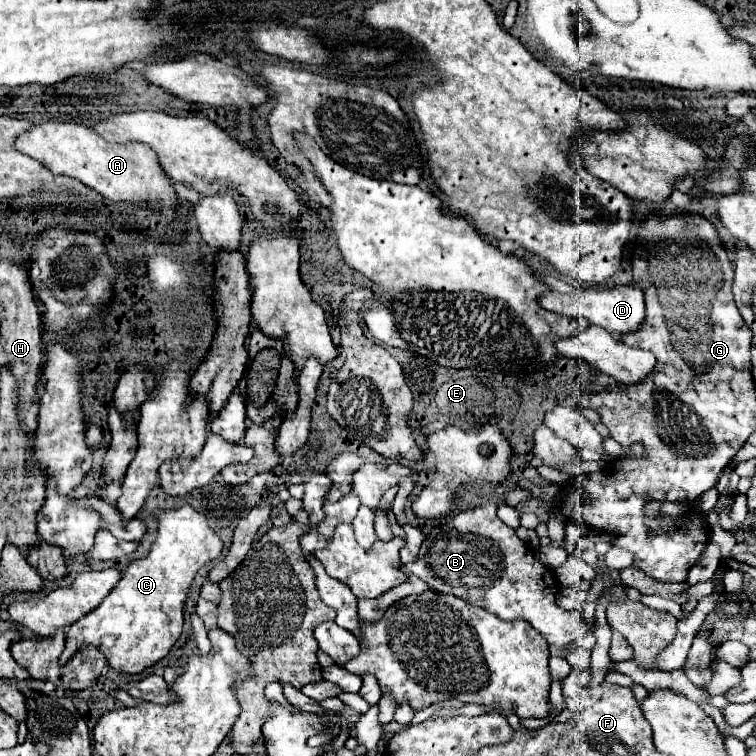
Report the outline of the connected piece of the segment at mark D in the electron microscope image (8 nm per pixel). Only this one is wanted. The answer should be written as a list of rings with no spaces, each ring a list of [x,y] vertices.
[[[628,286],[628,288],[614,288],[614,290],[586,290],[582,294],[560,294],[560,292],[548,292],[540,298],[540,304],[556,314],[570,316],[570,318],[586,318],[590,324],[596,324],[610,332],[616,340],[620,340],[624,334],[636,332],[644,322],[644,292],[640,286]]]

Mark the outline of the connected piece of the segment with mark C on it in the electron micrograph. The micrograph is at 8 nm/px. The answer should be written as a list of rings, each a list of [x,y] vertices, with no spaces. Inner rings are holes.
[[[192,506],[158,512],[158,536],[146,558],[132,562],[122,574],[118,586],[104,602],[72,624],[66,636],[66,650],[60,666],[68,662],[82,646],[96,646],[108,666],[120,674],[140,674],[144,668],[162,660],[178,642],[184,626],[184,604],[196,572],[220,558],[222,540],[208,528],[206,518]]]

